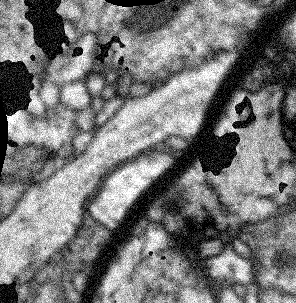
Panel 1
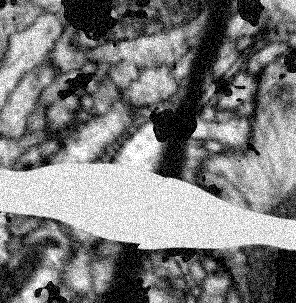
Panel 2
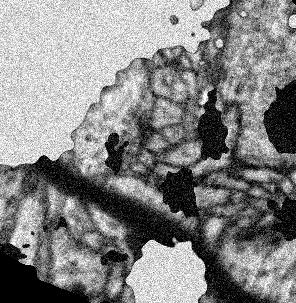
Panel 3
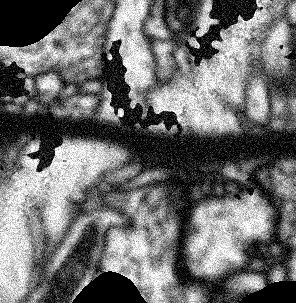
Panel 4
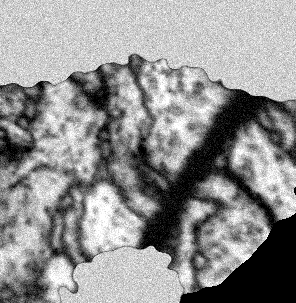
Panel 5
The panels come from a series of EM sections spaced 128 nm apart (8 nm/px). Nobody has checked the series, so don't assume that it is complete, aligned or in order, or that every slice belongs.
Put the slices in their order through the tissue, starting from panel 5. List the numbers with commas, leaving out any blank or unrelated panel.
5, 4, 1, 2, 3

